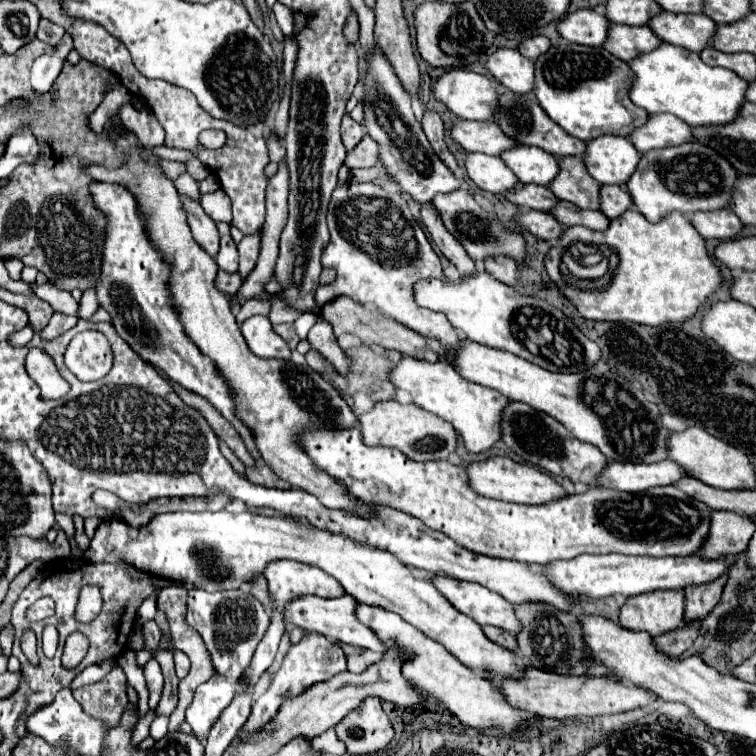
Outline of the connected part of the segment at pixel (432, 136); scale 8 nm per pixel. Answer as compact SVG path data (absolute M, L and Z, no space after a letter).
M426 110L424 118L422 118L422 128L424 128L424 134L430 140L434 152L448 164L450 170L456 170L456 158L450 154L446 140L444 140L446 130L444 130L444 122L442 122L440 114L434 110Z

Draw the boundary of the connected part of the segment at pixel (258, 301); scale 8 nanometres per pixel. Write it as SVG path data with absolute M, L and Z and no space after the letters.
M254 298L254 300L248 300L248 302L244 302L244 304L238 308L236 320L238 320L238 324L240 324L240 322L244 322L246 318L256 316L256 314L268 316L268 314L270 314L270 308L272 308L270 298Z

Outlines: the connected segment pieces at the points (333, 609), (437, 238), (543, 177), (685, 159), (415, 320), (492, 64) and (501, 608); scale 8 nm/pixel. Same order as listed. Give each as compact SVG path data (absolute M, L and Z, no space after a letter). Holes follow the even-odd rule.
M344 594L340 598L298 596L296 600L288 600L288 604L284 604L284 620L292 626L298 626L298 628L310 632L310 634L322 634L322 636L328 636L330 640L338 640L338 642L352 644L358 648L372 648L372 650L384 652L388 648L388 644L382 644L370 628L360 624L354 616L354 610L356 610L356 600L348 594Z
M432 202L420 206L420 218L422 218L422 224L428 228L432 240L434 240L436 246L440 248L440 252L442 252L452 264L456 264L460 276L470 276L470 274L476 270L474 260L470 260L470 256L464 252L462 244L444 228L440 216L436 216L436 212L432 212Z
M522 146L502 152L502 160L512 168L522 184L548 186L560 172L558 158L536 146Z
M688 142L646 152L634 176L628 180L626 190L632 194L636 208L648 220L658 222L670 212L694 214L728 208L738 176L740 174L736 172L736 168L732 168L732 164L724 160L724 156L712 152L712 148L700 142Z
M348 180L334 188L326 218L330 242L322 252L322 268L336 270L336 278L334 282L318 288L320 306L344 294L358 298L358 302L376 306L384 316L424 336L434 336L446 346L456 344L458 334L446 316L418 306L412 296L414 282L422 278L444 278L444 272L440 268L438 254L432 250L420 224L414 220L402 192L388 192L384 186L374 182L360 184L356 180ZM374 258L384 258L384 266Z
M500 48L488 56L486 68L504 88L526 94L534 88L534 62L522 56L518 50Z
M432 574L432 584L454 604L456 610L470 616L478 624L492 624L510 634L520 632L520 622L514 616L514 606L500 594L476 582L460 582L446 574Z

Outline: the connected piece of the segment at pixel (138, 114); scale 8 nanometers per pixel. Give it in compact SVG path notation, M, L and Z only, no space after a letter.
M126 104L118 114L124 126L132 128L132 132L138 134L140 142L148 150L164 144L164 128L160 128L160 122L156 120L156 116L152 116L150 110L136 110L132 104Z

